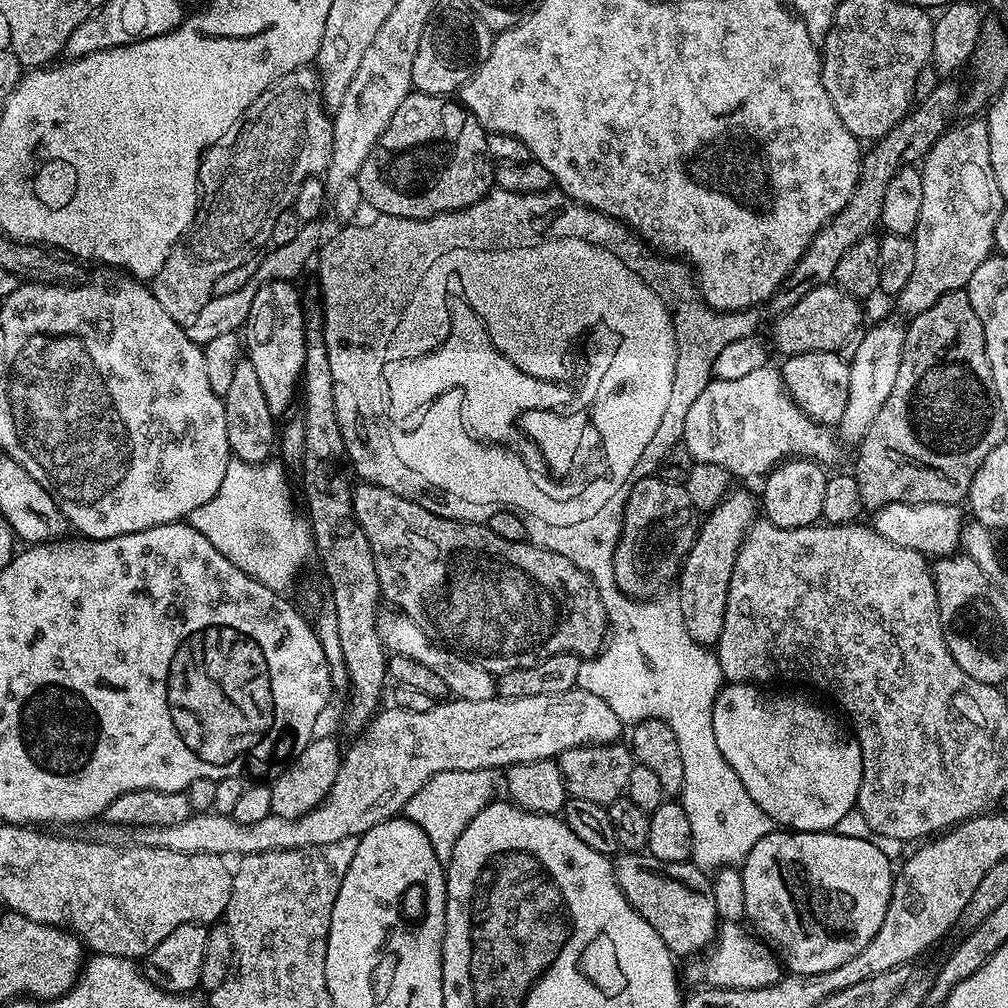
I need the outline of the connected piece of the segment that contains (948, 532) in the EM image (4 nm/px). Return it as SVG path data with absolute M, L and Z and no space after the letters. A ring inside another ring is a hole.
M894 502L871 513L870 526L882 538L888 542L894 542L894 546L906 546L906 550L918 550L925 557L939 558L953 555L961 547L960 531L964 529L966 516L962 513L959 504L907 504L906 502Z

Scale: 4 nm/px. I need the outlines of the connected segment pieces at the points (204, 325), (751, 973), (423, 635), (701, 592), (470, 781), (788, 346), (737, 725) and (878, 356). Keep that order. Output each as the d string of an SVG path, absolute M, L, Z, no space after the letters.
M320 220L307 221L300 227L298 234L291 242L286 242L286 246L273 247L272 253L260 265L258 263L255 265L251 280L246 282L246 286L242 286L242 290L234 290L234 294L210 297L206 306L202 306L202 310L198 310L198 314L194 314L194 318L187 321L186 331L189 338L196 344L203 346L210 343L212 339L220 337L221 334L239 333L250 314L250 306L254 303L254 294L259 290L261 284L269 284L275 280L295 281L296 276L303 274L304 267L311 260L313 263L314 257L319 253L326 239L326 231L324 232L322 225Z
M740 922L721 923L715 939L703 953L703 958L700 976L710 988L765 988L779 982L782 975L779 955L759 935L753 934Z
M389 611L389 616L377 615L376 629L378 638L384 643L385 649L393 656L414 658L414 662L422 662L422 666L434 670L442 682L446 682L449 693L455 699L469 700L470 702L486 702L493 699L498 692L498 680L493 673L482 666L478 666L469 657L445 648L443 644L432 639L418 622L414 622L404 612Z
M733 487L724 495L722 502L718 502L718 506L710 509L705 516L708 517L705 520L703 517L696 533L696 540L692 544L692 549L688 551L688 556L680 567L678 593L682 602L682 622L686 622L686 630L690 633L690 638L694 638L694 642L705 646L716 646L719 640L721 643L728 622L730 574L734 574L734 562L747 528L752 524L753 520L757 519L758 500L757 497L755 500L746 489Z
M490 768L442 771L428 779L422 789L410 798L404 811L405 817L419 826L430 839L440 864L448 864L463 830L492 802L496 794L496 776L497 771Z
M832 282L812 288L793 308L775 317L771 347L775 351L777 348L784 358L807 352L839 352L846 338L861 327L860 304L857 297L843 292Z
M752 682L744 684L725 683L721 687L719 694L714 702L714 739L718 742L718 750L722 750L722 758L734 766L734 774L744 780L746 794L754 798L754 802L765 805L768 809L768 816L773 822L784 820L785 829L791 830L796 834L828 834L836 827L836 823L841 821L847 811L856 808L856 795L862 786L862 750L858 746L855 735L848 732L827 712L824 708L819 708L816 704L811 704L808 700L799 700L796 696L767 696L763 692L763 687L757 686Z
M884 320L871 329L865 331L862 343L848 365L850 370L850 394L846 398L846 410L838 425L838 432L845 441L859 442L864 439L866 430L870 430L870 422L882 410L882 402L890 398L890 389L894 387L894 378L898 378L900 355L904 349L904 334L906 328L903 323L895 324L892 320Z

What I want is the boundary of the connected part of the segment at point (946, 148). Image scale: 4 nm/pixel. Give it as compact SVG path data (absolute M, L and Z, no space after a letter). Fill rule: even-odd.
M968 118L965 124L958 124L934 142L919 165L922 211L914 233L914 274L898 297L908 318L934 306L942 294L967 289L970 274L993 255L998 218L1006 210L1006 198L998 190L994 166L990 166L987 119Z

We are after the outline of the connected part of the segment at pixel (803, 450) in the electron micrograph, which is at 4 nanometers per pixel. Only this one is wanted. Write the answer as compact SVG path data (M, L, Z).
M775 366L753 370L751 374L746 374L742 378L709 380L702 394L698 394L698 398L694 398L690 406L682 442L690 450L695 463L722 466L722 470L726 470L732 478L736 476L763 478L777 464L789 458L807 458L815 460L821 466L829 466L828 464L834 463L839 458L841 444L837 433L829 425L811 420L793 402L791 394L784 389L781 369Z

